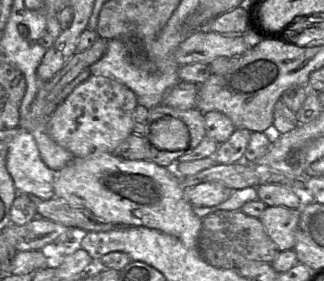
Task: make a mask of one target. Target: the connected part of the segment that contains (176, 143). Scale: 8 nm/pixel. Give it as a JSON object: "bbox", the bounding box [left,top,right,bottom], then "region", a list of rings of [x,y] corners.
{"bbox":[148,117,189,151],"region":[[[163,117],[150,124],[148,141],[161,151],[182,150],[189,144],[189,130],[183,121]]]}

